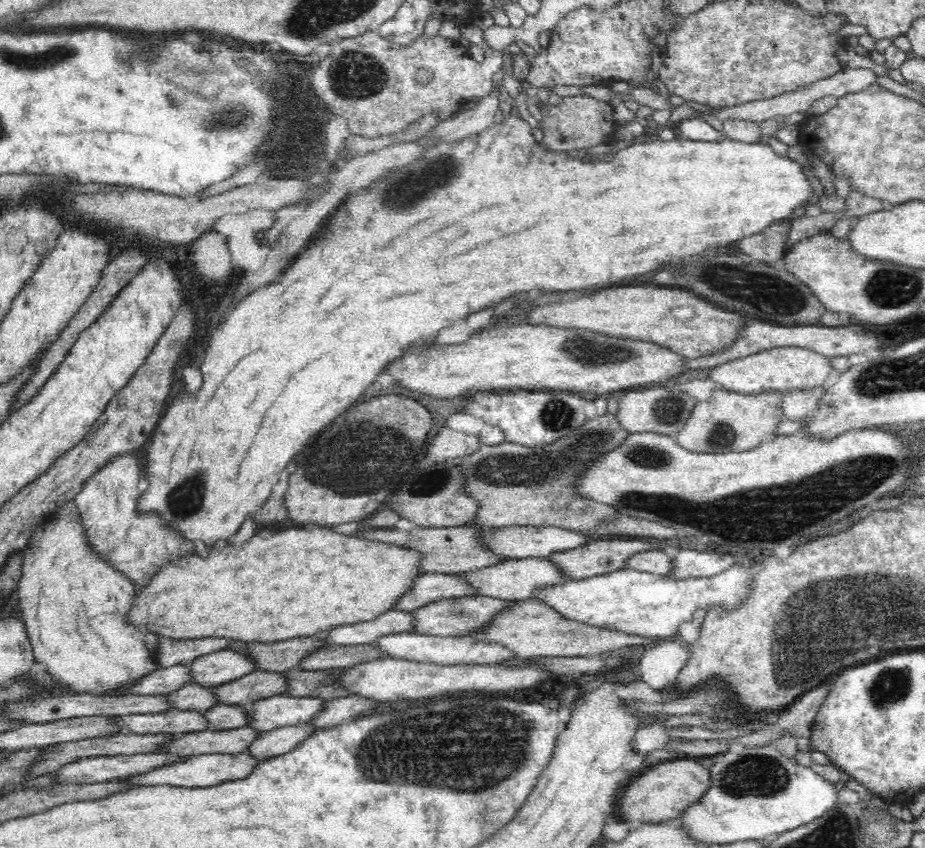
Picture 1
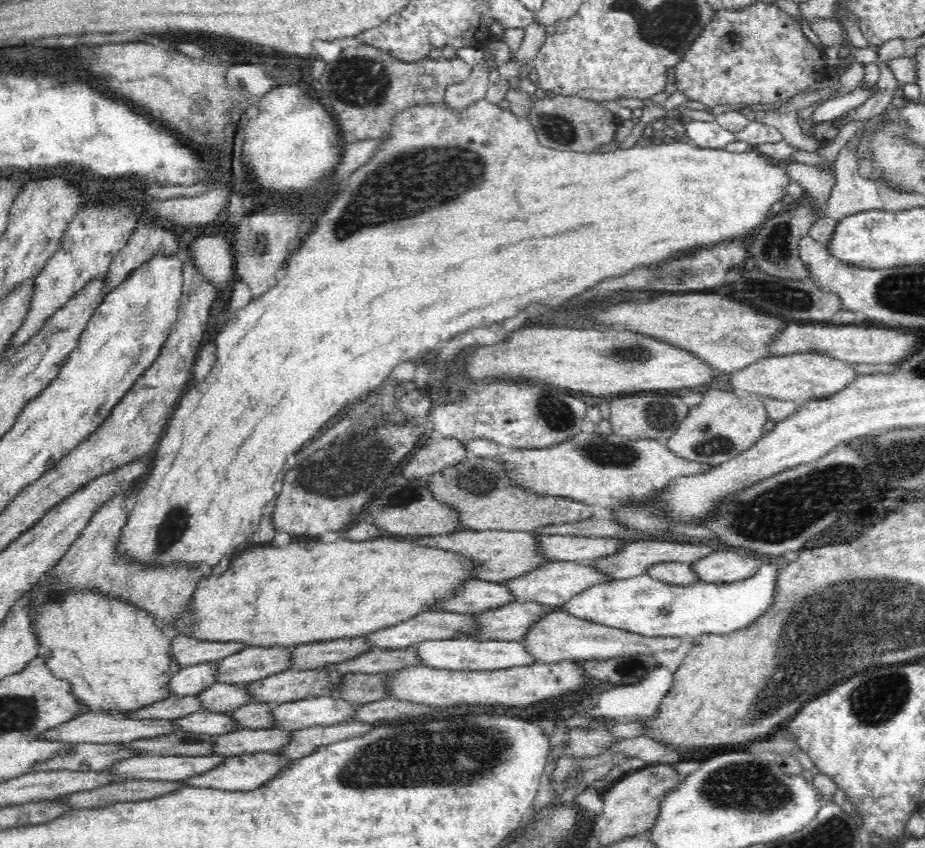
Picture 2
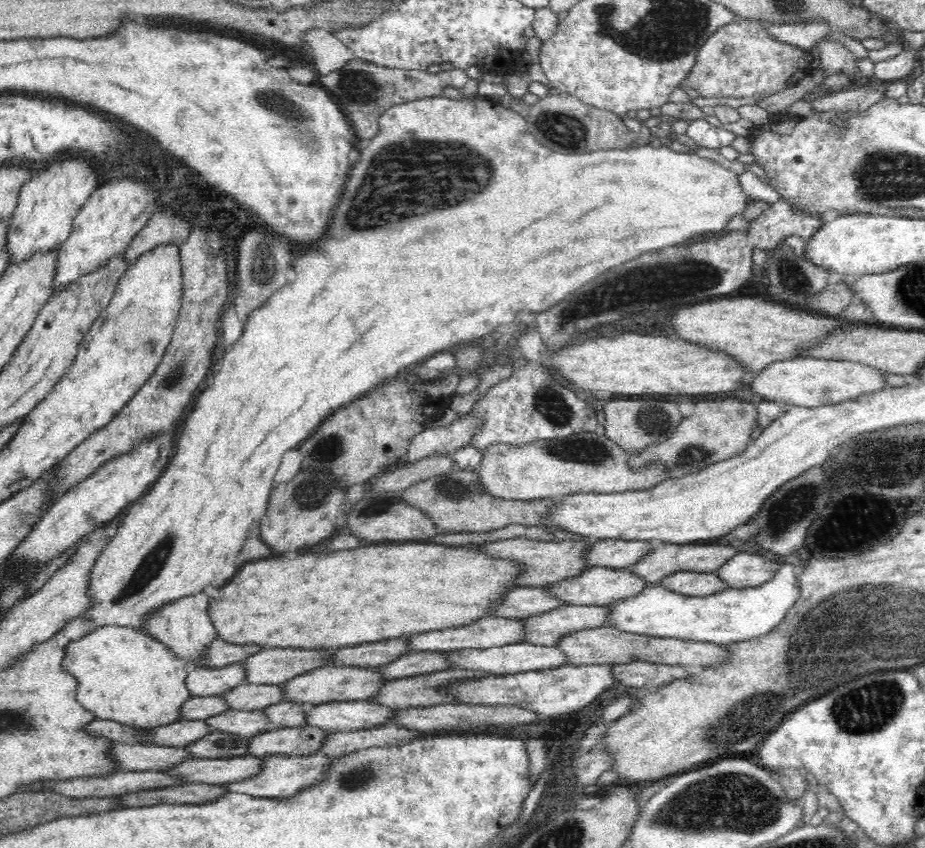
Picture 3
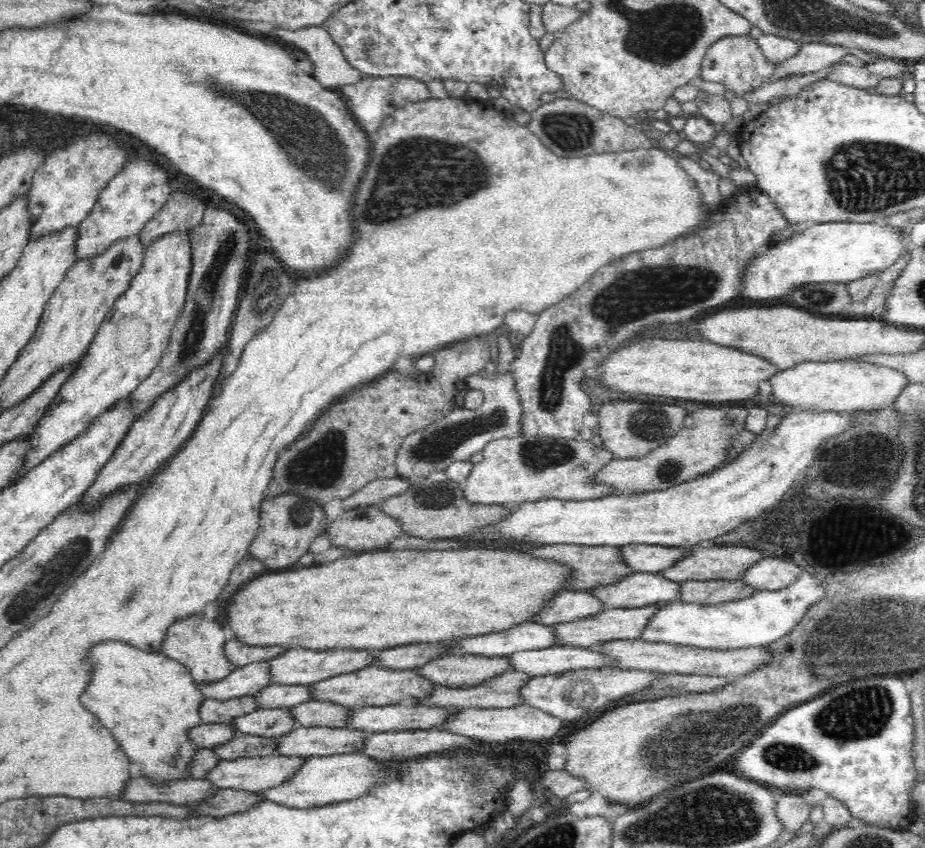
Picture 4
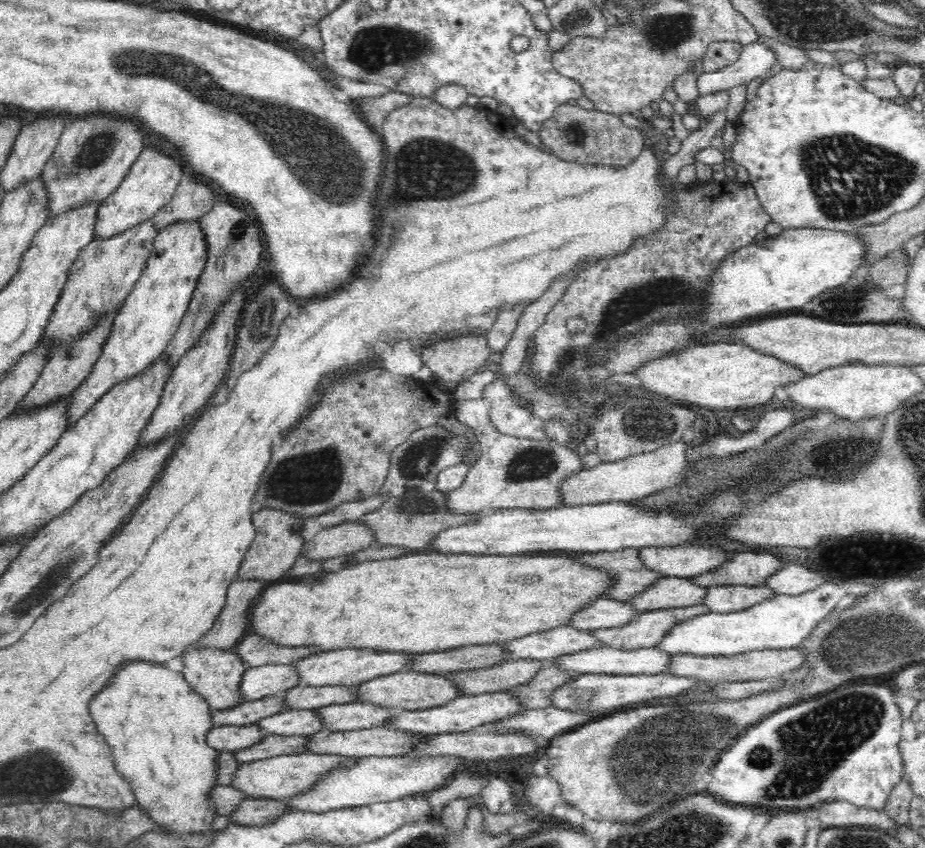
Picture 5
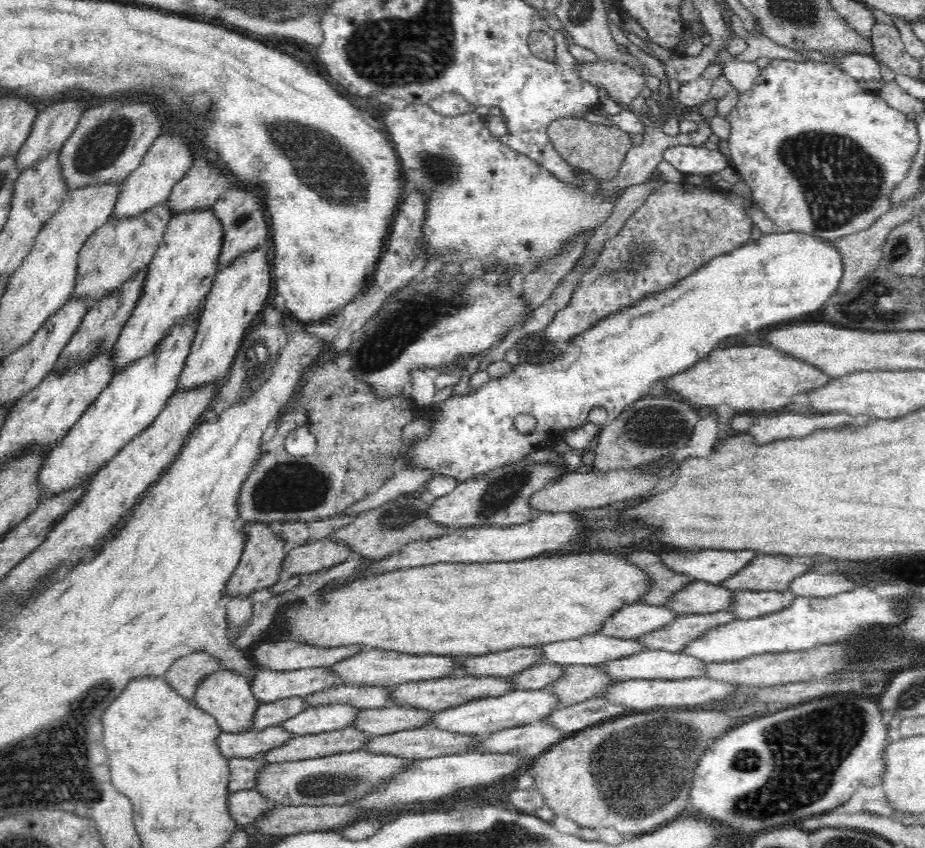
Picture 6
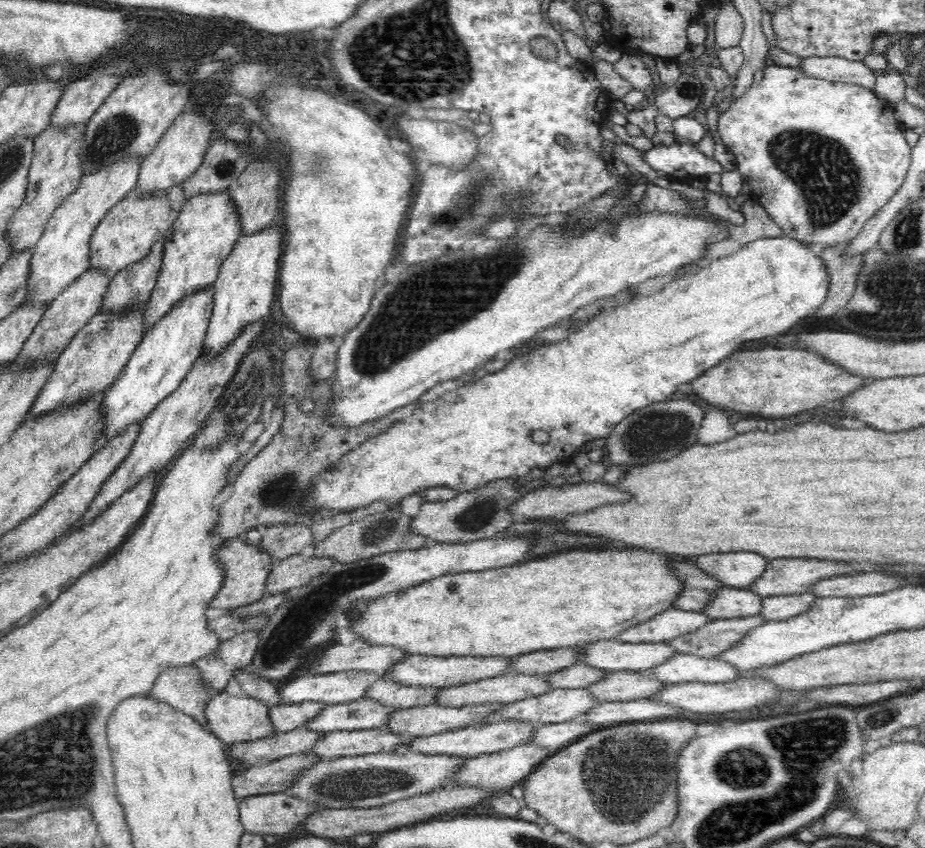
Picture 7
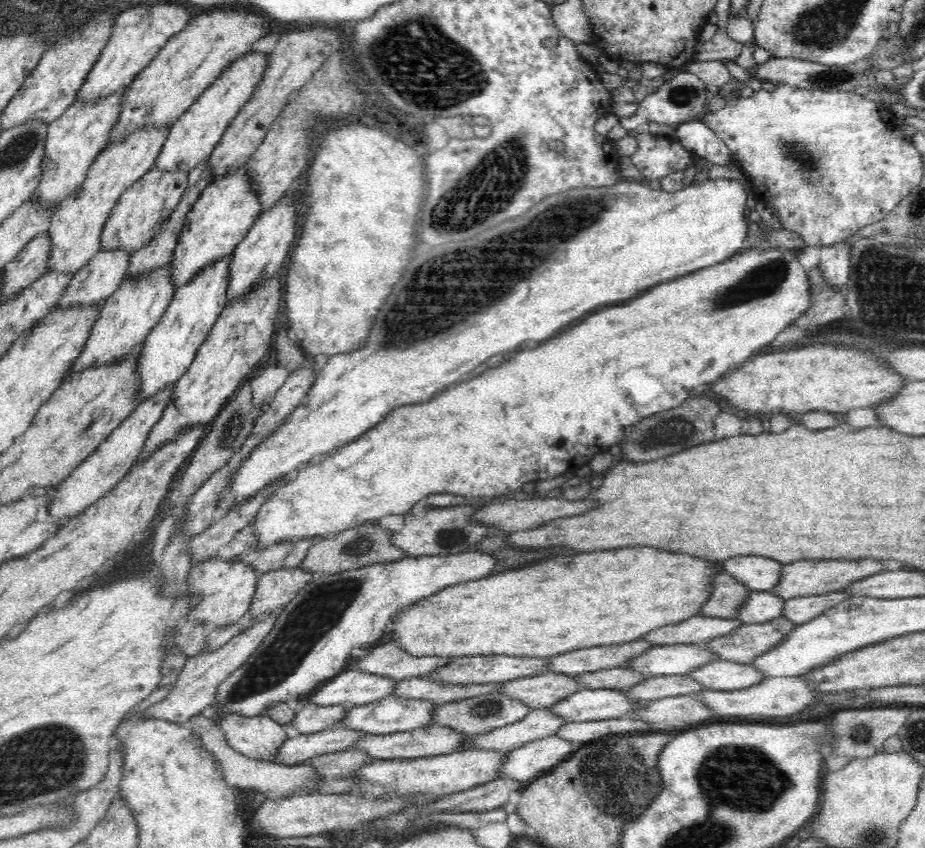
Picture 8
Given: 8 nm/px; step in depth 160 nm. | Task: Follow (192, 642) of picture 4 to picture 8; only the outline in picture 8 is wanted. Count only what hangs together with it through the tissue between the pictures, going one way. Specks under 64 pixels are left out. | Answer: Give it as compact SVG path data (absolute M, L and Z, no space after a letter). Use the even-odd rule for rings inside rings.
M232 714L232 716L226 716L224 720L220 720L218 726L223 730L226 742L251 759L276 762L276 756L280 752L279 746L284 746L288 740L283 726L270 718L269 715L258 718L239 718L239 716Z

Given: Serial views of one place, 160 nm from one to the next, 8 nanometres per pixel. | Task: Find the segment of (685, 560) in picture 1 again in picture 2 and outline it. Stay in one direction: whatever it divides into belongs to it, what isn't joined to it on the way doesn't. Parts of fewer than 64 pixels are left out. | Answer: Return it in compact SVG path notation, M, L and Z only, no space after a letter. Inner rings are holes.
M728 550L728 552L713 552L710 556L690 565L696 569L701 582L727 583L744 580L756 574L760 560Z

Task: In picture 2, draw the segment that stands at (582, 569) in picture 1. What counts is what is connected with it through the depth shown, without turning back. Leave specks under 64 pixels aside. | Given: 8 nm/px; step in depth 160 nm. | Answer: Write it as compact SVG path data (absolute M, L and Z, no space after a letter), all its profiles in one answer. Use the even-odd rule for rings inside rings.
M648 538L646 541L628 543L629 546L618 554L610 555L608 558L598 559L594 562L584 562L592 568L598 568L601 572L608 573L616 579L632 579L644 575L649 568L658 563L688 563L692 564L713 554L710 546L704 544L684 544L681 540L669 540L664 538Z

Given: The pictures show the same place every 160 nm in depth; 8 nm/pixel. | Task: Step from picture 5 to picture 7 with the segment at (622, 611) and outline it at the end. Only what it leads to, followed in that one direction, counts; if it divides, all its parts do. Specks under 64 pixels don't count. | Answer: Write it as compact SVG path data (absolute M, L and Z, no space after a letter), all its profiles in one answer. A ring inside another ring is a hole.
M672 608L656 618L645 620L637 626L630 627L626 632L615 636L616 641L629 642L632 644L645 642L666 642L681 634L692 632L703 627L712 618L700 611L687 611Z

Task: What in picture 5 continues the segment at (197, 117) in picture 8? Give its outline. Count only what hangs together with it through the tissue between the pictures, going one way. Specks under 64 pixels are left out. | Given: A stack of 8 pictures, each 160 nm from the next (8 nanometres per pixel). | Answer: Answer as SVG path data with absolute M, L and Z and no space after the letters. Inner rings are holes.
M150 148L143 150L118 188L102 201L102 206L97 212L93 240L114 236L115 233L124 232L152 218L158 210L171 202L182 176L184 176L182 166L178 162L174 162L164 154L158 154L158 150L150 150Z

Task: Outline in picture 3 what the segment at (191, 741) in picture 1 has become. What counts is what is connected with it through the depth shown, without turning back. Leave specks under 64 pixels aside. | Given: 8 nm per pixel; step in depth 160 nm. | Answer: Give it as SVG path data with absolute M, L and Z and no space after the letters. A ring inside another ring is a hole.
M306 724L264 731L249 737L247 754L261 758L308 756L317 752L327 734L326 730Z

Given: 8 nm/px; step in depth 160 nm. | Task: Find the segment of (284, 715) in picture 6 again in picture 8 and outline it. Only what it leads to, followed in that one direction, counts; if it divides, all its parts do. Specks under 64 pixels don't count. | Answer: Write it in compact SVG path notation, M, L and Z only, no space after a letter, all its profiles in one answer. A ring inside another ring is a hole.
M306 703L302 710L295 712L294 718L289 723L283 724L283 728L288 738L330 729L342 720L348 708L346 704L318 706Z

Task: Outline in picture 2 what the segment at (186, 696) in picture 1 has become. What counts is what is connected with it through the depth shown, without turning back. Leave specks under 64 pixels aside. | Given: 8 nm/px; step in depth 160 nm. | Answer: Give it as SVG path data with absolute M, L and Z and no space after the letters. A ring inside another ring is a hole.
M226 683L212 684L197 694L201 708L212 712L229 713L252 702L247 686Z

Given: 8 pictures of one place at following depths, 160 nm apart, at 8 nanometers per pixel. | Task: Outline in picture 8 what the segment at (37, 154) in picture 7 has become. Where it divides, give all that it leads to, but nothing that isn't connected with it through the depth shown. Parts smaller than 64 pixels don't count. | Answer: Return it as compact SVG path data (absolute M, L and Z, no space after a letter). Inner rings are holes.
M131 81L124 83L114 93L98 97L97 99L75 100L63 113L49 123L48 136L45 140L45 158L42 164L42 178L33 196L37 202L45 204L64 203L70 193L74 192L86 178L88 169L95 161L95 157L107 146L112 125L120 116L123 94L131 85Z

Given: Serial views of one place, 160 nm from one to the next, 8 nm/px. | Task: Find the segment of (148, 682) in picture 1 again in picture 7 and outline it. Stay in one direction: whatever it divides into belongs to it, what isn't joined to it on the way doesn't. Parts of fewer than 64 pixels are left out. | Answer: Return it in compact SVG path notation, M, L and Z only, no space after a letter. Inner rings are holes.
M346 671L331 674L298 675L282 687L277 687L280 692L282 704L298 704L304 701L324 702L326 705L350 702L362 699L369 686L372 686L379 677L370 671Z

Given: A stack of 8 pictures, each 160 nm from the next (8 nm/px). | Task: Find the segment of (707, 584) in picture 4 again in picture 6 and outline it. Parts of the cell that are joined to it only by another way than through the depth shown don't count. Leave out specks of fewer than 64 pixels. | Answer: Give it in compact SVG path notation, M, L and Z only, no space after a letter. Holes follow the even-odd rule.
M736 591L736 600L729 608L738 619L757 619L758 616L776 614L792 606L798 598L788 591Z

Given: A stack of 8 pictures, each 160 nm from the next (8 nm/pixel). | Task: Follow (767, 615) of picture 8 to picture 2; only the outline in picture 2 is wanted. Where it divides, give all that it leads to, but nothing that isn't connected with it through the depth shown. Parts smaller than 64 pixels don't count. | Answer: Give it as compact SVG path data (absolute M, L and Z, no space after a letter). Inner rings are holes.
M556 561L548 562L542 568L536 568L534 572L522 576L516 580L506 582L503 585L515 596L515 600L521 603L528 601L538 602L544 606L562 607L564 603L570 602L572 597L586 592L590 587L614 582L616 578L608 573L601 572L598 568L592 568L588 564Z

